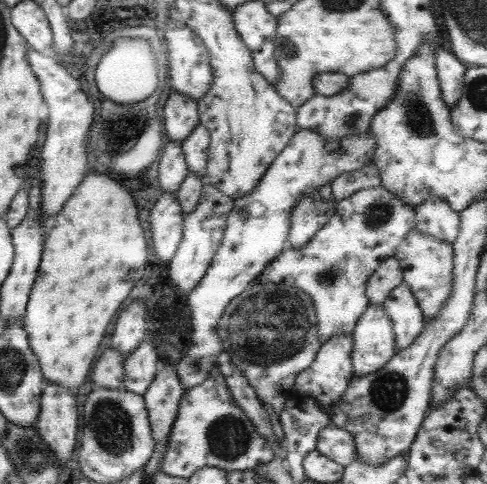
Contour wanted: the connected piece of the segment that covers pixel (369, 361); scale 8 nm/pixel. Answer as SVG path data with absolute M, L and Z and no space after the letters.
M369 304L357 320L352 336L351 360L355 376L382 370L397 353L393 322L385 314L382 304Z

